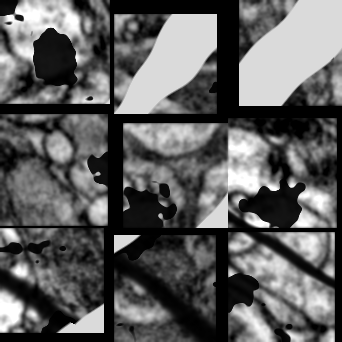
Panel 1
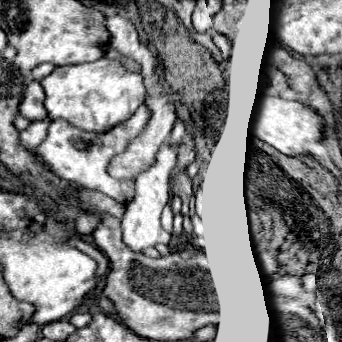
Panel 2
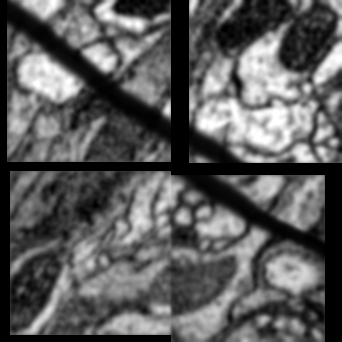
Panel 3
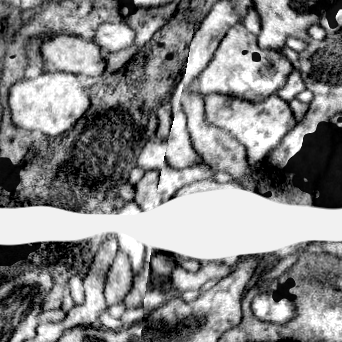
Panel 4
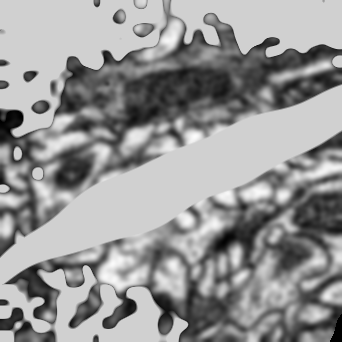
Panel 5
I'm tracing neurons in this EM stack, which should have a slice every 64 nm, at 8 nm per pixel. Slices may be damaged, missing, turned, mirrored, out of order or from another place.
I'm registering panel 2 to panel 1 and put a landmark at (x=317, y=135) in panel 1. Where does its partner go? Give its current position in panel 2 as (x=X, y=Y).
(x=139, y=0)

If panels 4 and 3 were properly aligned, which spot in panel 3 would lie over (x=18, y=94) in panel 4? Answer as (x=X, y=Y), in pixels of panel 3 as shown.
(x=21, y=63)

